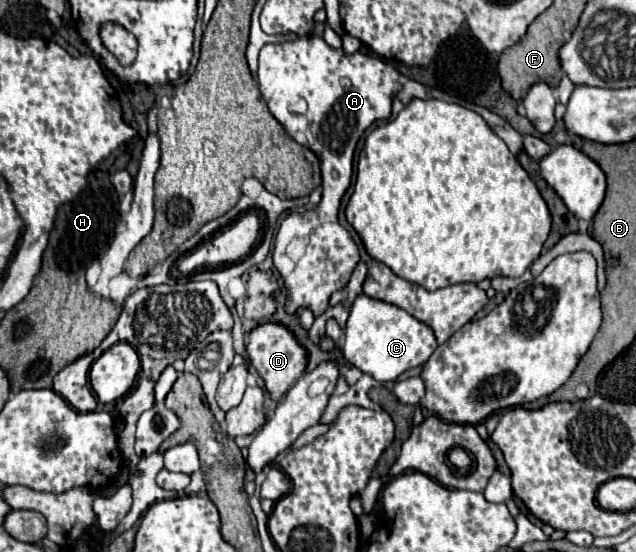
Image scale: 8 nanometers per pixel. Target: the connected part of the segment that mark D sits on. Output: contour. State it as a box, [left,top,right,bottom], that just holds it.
[246,321,308,401]

